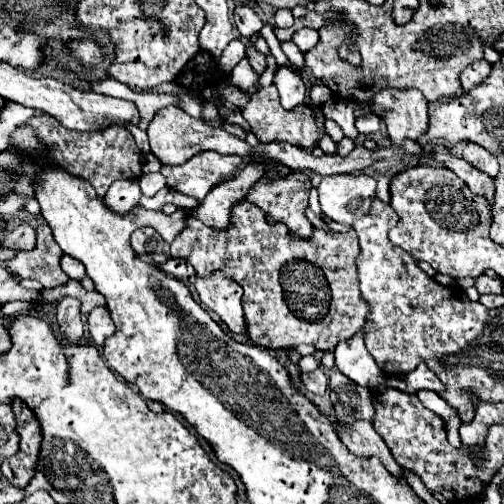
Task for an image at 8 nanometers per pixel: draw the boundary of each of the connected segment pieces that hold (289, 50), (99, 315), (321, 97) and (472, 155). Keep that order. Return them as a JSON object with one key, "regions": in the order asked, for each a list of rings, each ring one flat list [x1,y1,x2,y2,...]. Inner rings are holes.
{"regions":[[[287,40,287,42,281,42,281,50,287,54,287,58,293,62,293,64,297,64,297,66,303,66,305,64,305,60,303,60,303,54,299,52,299,48,291,42,291,40]],[[99,306,99,308,93,308,89,312,89,318,87,318,87,326,89,326,89,332,91,332,91,338,95,340,95,344,103,344,105,338,109,338,115,330,113,322,111,322,111,316,109,316,109,310]],[[323,84,314,85,310,91,310,101,313,104,323,105,332,98,332,92]],[[467,144,465,146,465,150,463,150,463,158,471,164,471,166,475,166,477,170,483,170,487,176,497,176,497,172,499,172,499,164,497,164,497,158,491,154,491,152,487,152,487,150,483,150,479,144]]]}

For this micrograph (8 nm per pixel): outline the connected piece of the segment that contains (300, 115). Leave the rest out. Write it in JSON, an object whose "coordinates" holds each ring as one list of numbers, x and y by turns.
{"coordinates":[[275,84,261,88,245,106,239,108,239,112,249,122,253,134,263,144,279,140,279,142,289,142,289,144,301,146,301,148,313,148,317,144,317,140,321,138,321,130,319,130,315,112,305,104,297,106,295,110,283,110,283,106,279,104,279,92,277,92]]}

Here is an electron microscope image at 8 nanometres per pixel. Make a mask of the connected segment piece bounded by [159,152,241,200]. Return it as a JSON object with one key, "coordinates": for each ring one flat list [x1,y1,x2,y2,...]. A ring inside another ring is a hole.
{"coordinates":[[203,152,177,166,163,164,159,172,165,176,169,188,203,200,207,196,207,190,215,188,221,182,221,178,237,174,239,164,241,158,235,154,227,156,217,152]]}

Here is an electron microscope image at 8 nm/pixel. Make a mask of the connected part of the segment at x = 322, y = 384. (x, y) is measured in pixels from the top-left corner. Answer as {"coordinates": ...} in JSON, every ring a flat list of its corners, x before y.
{"coordinates":[[315,370,315,372,307,372,307,374,301,374,301,380,305,384,305,388,313,394,325,394,327,390,327,376,323,374,323,370]]}

